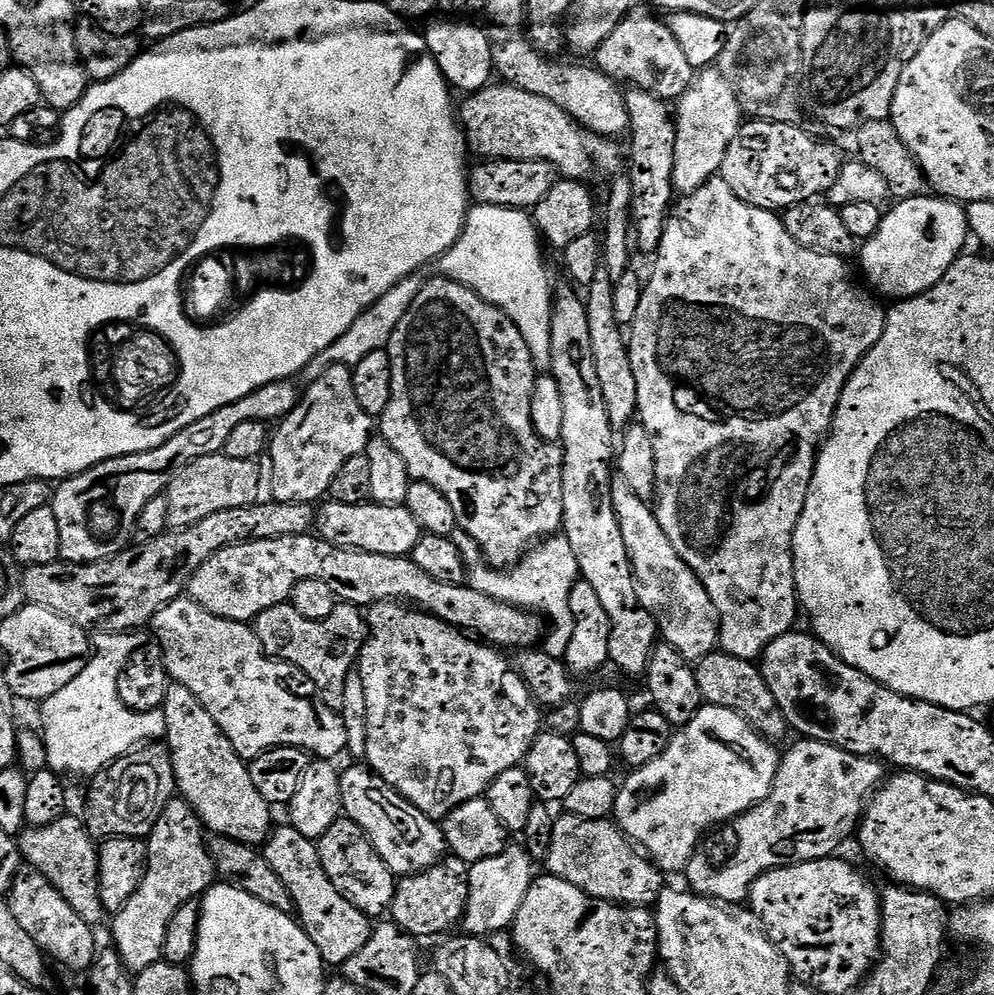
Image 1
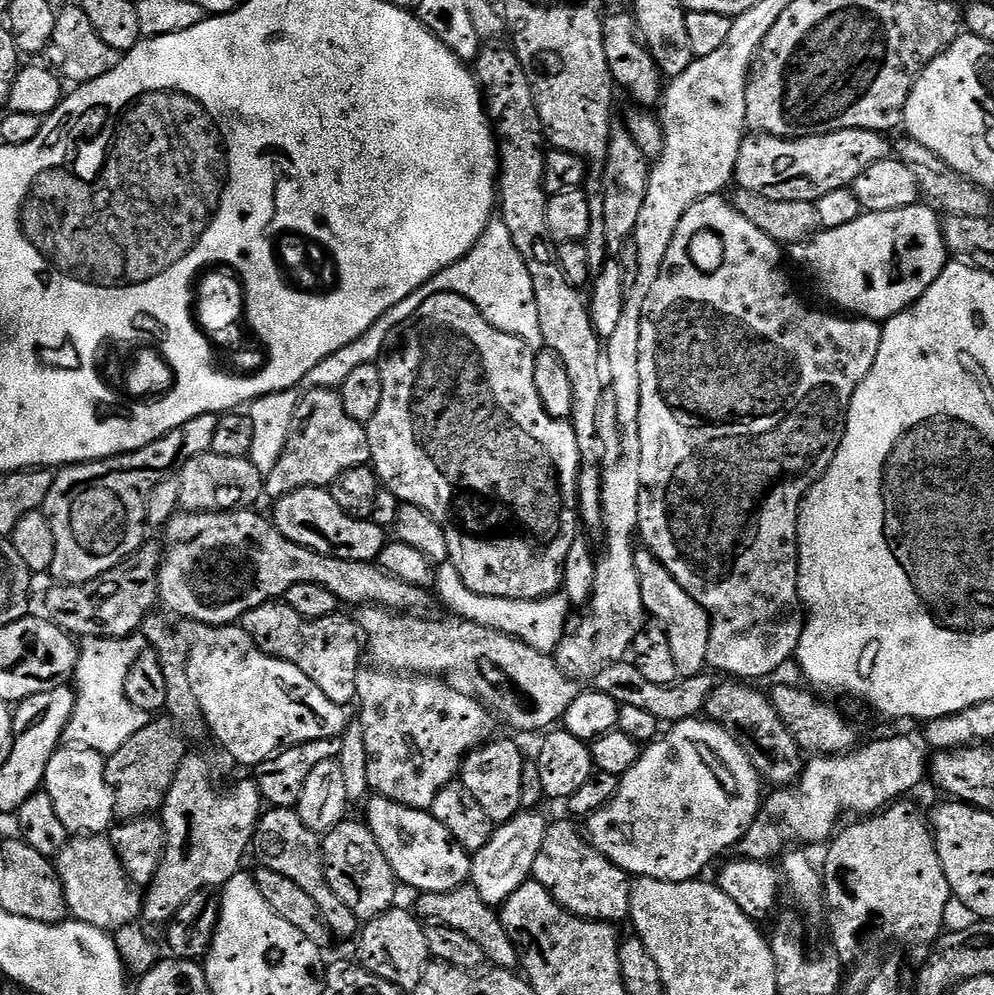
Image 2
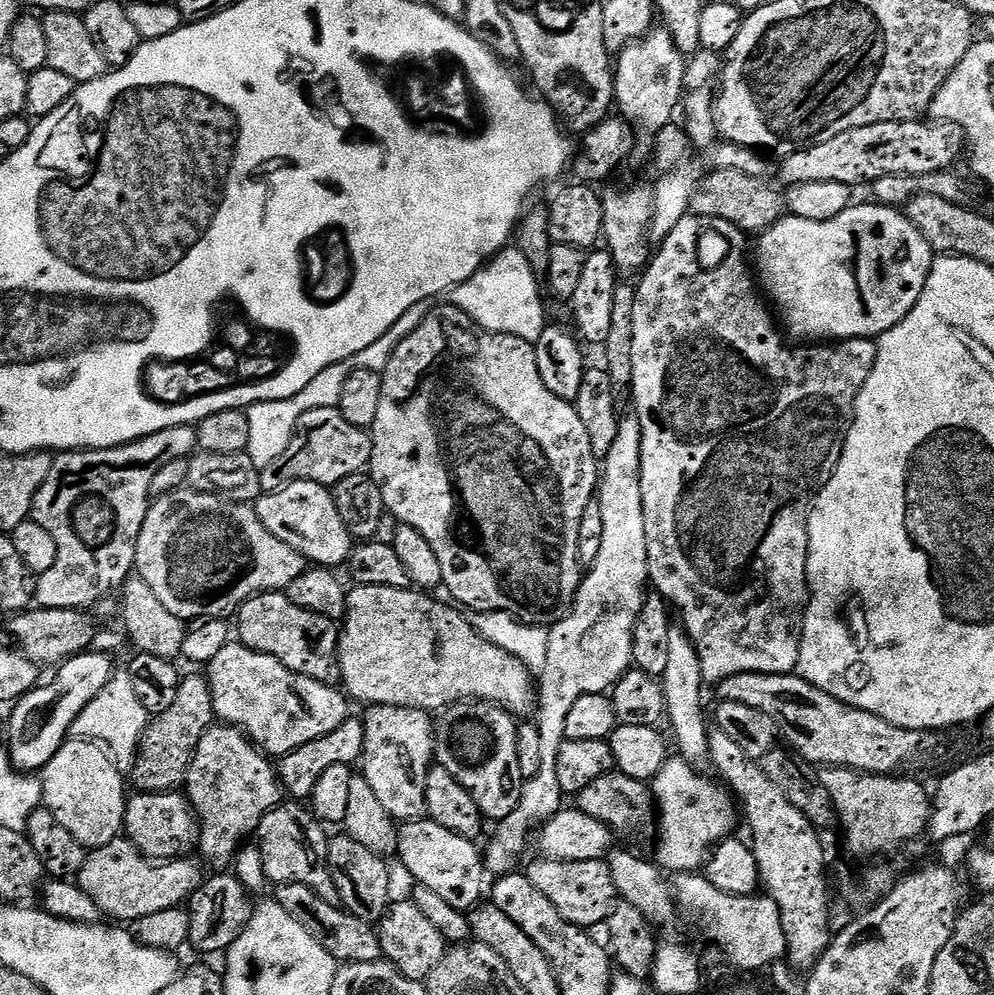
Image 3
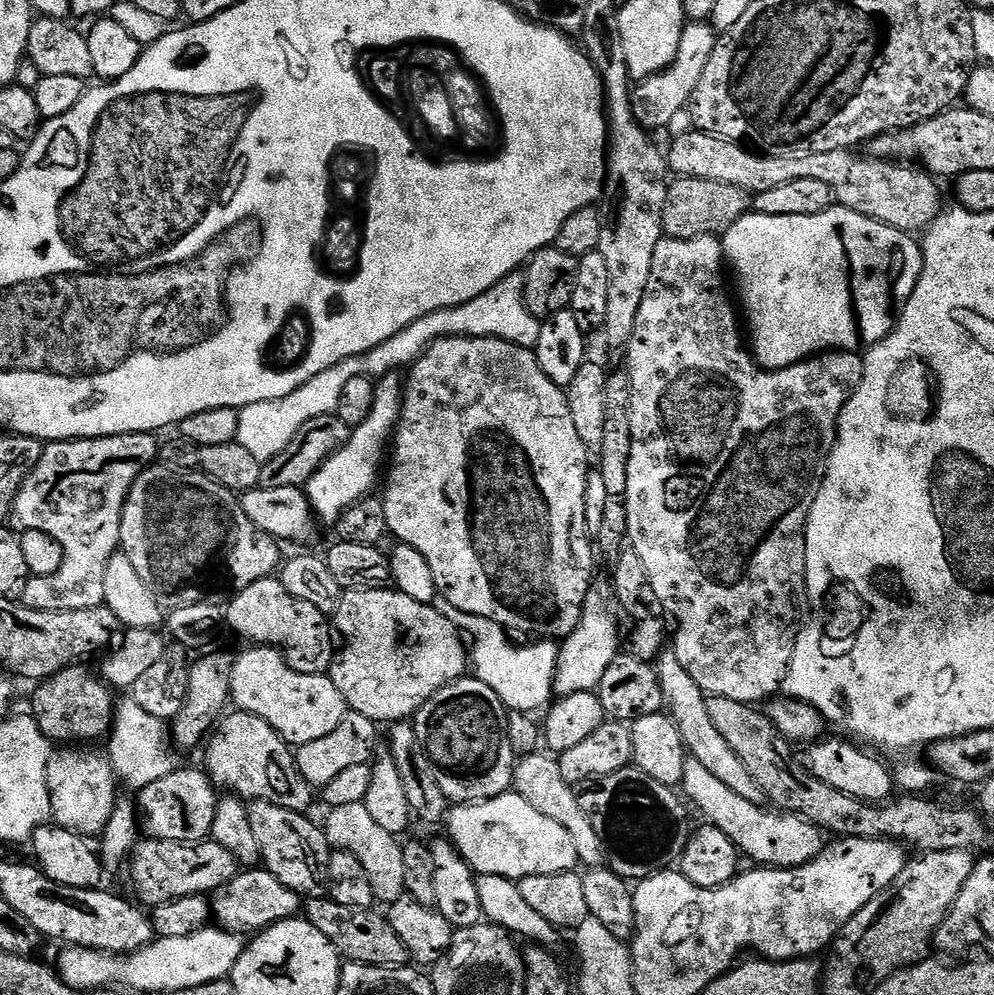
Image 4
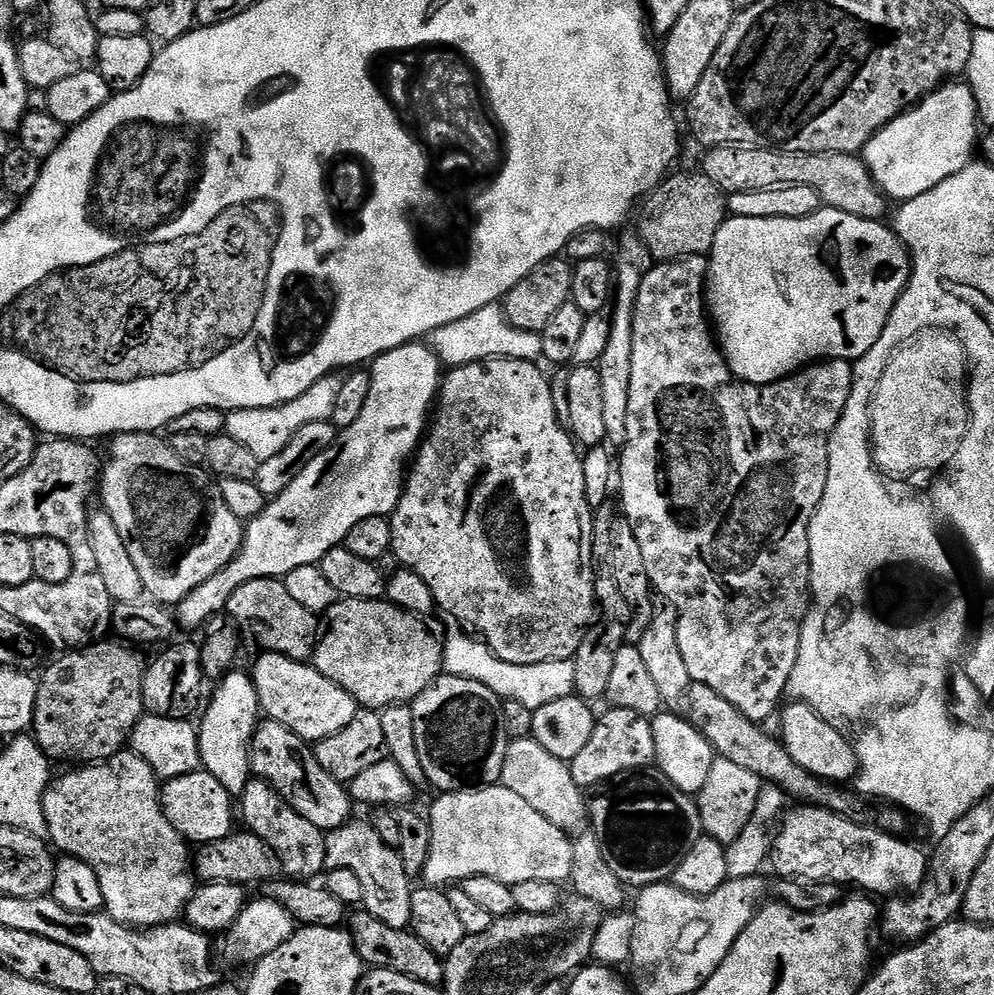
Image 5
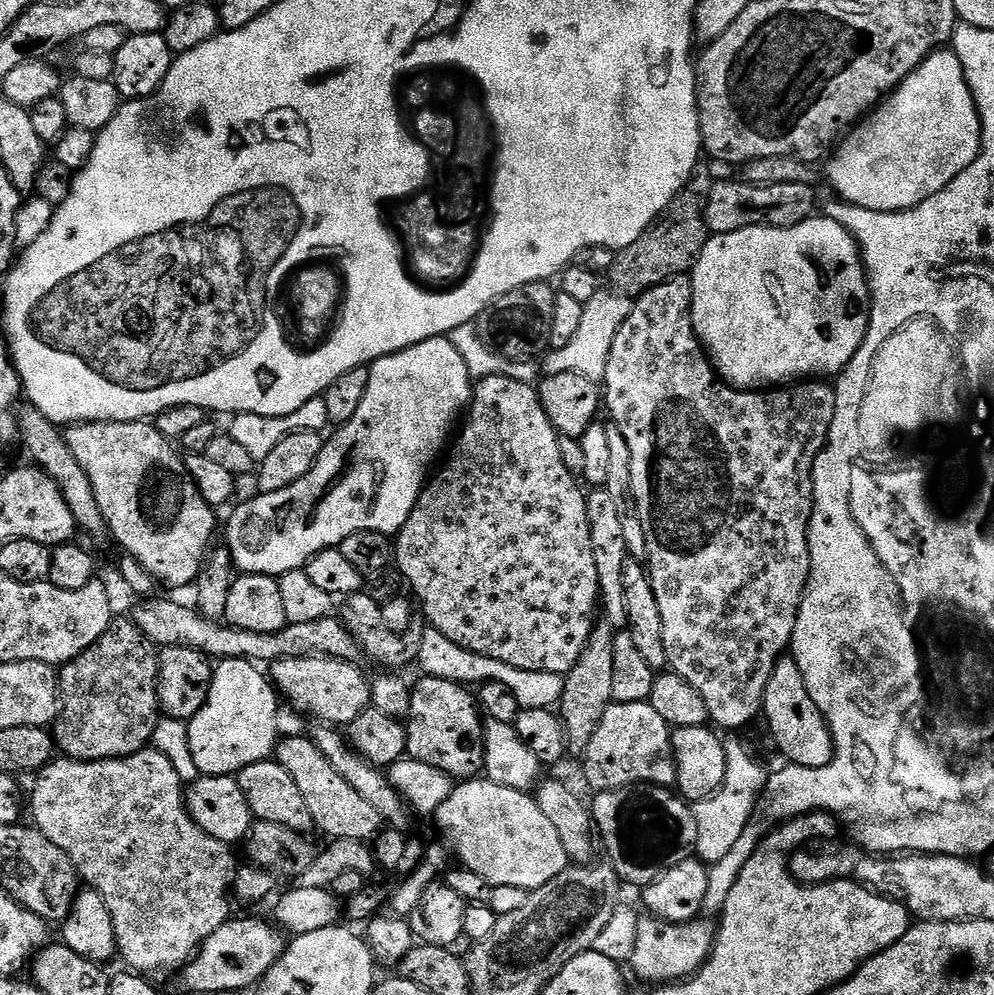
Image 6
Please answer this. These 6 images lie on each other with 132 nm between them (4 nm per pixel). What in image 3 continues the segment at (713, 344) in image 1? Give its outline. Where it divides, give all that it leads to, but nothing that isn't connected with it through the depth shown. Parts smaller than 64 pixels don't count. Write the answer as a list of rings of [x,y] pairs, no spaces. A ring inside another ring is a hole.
[[[695,214],[686,215],[678,222],[676,228],[672,230],[667,239],[657,249],[657,252],[659,251],[658,254],[656,255],[655,253],[653,255],[648,267],[645,268],[640,278],[642,279],[641,282],[640,284],[637,283],[636,286],[634,302],[634,346],[632,347],[632,383],[630,385],[630,393],[632,392],[632,400],[636,403],[636,416],[640,419],[640,467],[638,467],[638,473],[640,476],[642,510],[645,511],[646,550],[649,551],[648,578],[651,587],[656,587],[653,589],[663,596],[675,611],[676,608],[680,611],[680,616],[684,619],[684,624],[682,624],[683,631],[688,633],[692,640],[692,645],[696,647],[696,653],[702,666],[702,674],[705,681],[712,686],[719,684],[720,681],[726,678],[734,678],[734,674],[750,674],[751,672],[757,672],[758,674],[792,674],[797,671],[796,663],[800,657],[800,636],[804,633],[804,611],[808,609],[810,599],[808,595],[808,512],[805,505],[815,497],[818,489],[830,479],[832,471],[836,469],[836,464],[840,460],[840,455],[844,449],[844,437],[852,419],[852,409],[855,408],[858,394],[862,390],[866,378],[870,378],[870,374],[874,370],[874,362],[876,361],[877,341],[872,338],[824,342],[819,346],[796,346],[796,349],[791,352],[784,345],[786,336],[778,327],[778,320],[774,315],[773,309],[769,307],[765,297],[758,291],[758,284],[754,279],[754,272],[750,267],[749,261],[748,264],[744,261],[746,240],[745,233],[728,220],[710,219],[708,216],[697,216]]]

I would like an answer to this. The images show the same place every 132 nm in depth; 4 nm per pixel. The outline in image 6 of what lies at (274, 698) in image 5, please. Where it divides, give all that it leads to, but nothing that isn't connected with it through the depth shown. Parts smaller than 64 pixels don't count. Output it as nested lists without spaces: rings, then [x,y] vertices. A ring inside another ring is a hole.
[[[295,656],[271,661],[270,679],[279,695],[284,696],[300,712],[317,716],[317,721],[329,726],[347,726],[370,707],[372,686],[359,663],[339,660],[333,656]]]

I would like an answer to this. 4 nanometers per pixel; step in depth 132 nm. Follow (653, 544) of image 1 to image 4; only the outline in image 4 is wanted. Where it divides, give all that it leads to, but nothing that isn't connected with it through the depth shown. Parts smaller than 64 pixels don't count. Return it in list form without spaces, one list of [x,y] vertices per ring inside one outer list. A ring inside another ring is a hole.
[[[690,758],[686,762],[682,792],[687,803],[693,809],[696,807],[707,823],[722,830],[722,834],[726,834],[726,838],[734,842],[736,849],[747,859],[749,856],[753,860],[753,865],[765,868],[801,868],[815,856],[822,854],[826,846],[825,833],[819,828],[792,812],[773,810],[764,804],[755,804],[741,798],[723,782],[718,782],[718,778],[714,778],[714,774],[710,774],[710,770],[706,770],[706,766],[702,766],[702,762],[697,760]]]

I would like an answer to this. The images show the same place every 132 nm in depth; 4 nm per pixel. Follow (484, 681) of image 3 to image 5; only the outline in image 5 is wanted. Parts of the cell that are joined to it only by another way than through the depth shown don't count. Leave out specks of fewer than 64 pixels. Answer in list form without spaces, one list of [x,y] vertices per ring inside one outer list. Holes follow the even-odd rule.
[[[341,599],[330,613],[332,629],[315,641],[310,663],[330,682],[356,699],[364,710],[383,710],[416,700],[433,684],[444,666],[441,641],[413,612],[389,604],[387,599]]]

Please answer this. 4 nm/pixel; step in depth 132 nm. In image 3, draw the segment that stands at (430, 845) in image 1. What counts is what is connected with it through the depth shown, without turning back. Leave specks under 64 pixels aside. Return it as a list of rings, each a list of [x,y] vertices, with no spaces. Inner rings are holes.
[[[425,818],[399,825],[396,852],[417,885],[429,887],[454,910],[468,914],[486,896],[486,865],[481,849],[472,844],[475,843],[469,837],[459,836],[454,830],[446,830],[446,826],[438,826],[438,822]]]

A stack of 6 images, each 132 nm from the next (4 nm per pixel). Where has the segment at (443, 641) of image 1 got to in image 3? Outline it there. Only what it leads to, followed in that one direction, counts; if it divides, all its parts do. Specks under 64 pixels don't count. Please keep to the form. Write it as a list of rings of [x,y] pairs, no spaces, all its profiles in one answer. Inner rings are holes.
[[[371,705],[363,713],[366,742],[362,757],[362,774],[383,808],[397,822],[425,819],[426,782],[434,764],[434,720],[425,709]]]

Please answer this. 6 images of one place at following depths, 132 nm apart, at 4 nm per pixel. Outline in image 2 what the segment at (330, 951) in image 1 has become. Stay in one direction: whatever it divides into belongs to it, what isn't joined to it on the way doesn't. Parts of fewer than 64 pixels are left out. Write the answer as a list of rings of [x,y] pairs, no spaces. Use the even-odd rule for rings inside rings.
[[[269,807],[256,823],[252,848],[254,856],[256,852],[257,858],[260,859],[259,863],[263,867],[282,874],[282,878],[290,878],[290,882],[302,886],[302,890],[306,890],[306,894],[314,898],[333,937],[355,937],[359,933],[362,927],[361,921],[357,920],[355,914],[341,902],[338,894],[334,894],[334,890],[328,885],[324,873],[324,849],[321,837],[308,829],[296,808]]]

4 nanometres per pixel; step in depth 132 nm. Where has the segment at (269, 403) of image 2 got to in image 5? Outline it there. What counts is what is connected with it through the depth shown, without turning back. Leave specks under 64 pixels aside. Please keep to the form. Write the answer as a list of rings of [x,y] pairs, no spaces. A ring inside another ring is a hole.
[[[499,303],[482,306],[482,310],[474,310],[474,314],[466,314],[466,318],[458,318],[458,322],[450,322],[428,333],[426,343],[440,360],[441,365],[448,368],[457,368],[466,366],[470,362],[494,358],[514,358],[536,362],[542,357],[540,333],[515,328],[506,318],[504,309]],[[340,374],[323,376],[321,380],[314,382],[314,386],[310,386],[310,390],[306,390],[306,394],[298,394],[298,398],[285,404],[279,404],[273,408],[231,409],[224,422],[224,432],[230,438],[234,438],[234,442],[242,442],[242,446],[246,446],[246,450],[250,450],[254,458],[260,461],[274,458],[274,454],[284,449],[286,442],[290,442],[290,438],[295,432],[302,430],[306,422],[332,419],[334,402],[338,399],[338,390],[342,390],[343,381],[344,376]]]

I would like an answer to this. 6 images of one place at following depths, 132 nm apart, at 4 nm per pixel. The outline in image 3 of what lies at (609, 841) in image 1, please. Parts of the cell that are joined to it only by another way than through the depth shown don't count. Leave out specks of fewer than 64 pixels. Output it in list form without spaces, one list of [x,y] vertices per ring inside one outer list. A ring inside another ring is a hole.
[[[536,858],[526,874],[550,902],[554,902],[554,910],[566,918],[566,922],[576,924],[585,930],[592,930],[595,924],[603,925],[613,908],[618,903],[618,893],[614,886],[614,878],[610,874],[604,860],[590,862],[562,862]]]

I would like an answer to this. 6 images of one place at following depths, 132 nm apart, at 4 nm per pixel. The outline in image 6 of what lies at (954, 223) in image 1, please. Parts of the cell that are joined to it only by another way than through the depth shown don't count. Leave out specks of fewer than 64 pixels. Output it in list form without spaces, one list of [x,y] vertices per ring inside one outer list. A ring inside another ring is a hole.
[[[817,214],[812,219],[798,226],[789,228],[764,228],[754,226],[746,230],[734,230],[730,234],[709,235],[708,241],[696,265],[690,273],[692,278],[692,325],[696,337],[704,347],[716,370],[717,376],[731,388],[741,390],[768,390],[773,386],[784,386],[787,380],[799,381],[801,378],[832,378],[843,372],[844,367],[854,358],[868,333],[870,310],[872,309],[872,291],[868,289],[868,274],[864,270],[864,259],[860,257],[860,246],[842,225],[833,220],[831,215]]]

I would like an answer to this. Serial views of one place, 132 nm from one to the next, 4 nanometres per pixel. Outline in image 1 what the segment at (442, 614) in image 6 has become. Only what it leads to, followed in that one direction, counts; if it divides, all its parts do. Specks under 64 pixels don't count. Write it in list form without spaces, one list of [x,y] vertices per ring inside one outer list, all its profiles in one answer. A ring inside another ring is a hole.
[[[447,278],[429,279],[422,286],[418,298],[414,298],[414,306],[406,310],[406,318],[398,322],[394,334],[387,346],[390,366],[392,367],[392,389],[390,390],[390,406],[378,417],[379,435],[406,462],[408,475],[413,480],[430,482],[438,490],[446,494],[450,506],[454,506],[454,514],[459,531],[469,535],[472,542],[480,546],[487,557],[489,565],[497,569],[507,569],[520,563],[521,557],[537,542],[557,535],[564,527],[564,502],[562,500],[562,470],[564,469],[564,450],[551,440],[544,440],[536,433],[536,423],[532,417],[532,395],[536,385],[538,369],[532,360],[530,346],[526,346],[526,338],[514,326],[514,322],[500,308],[483,300],[474,290],[467,288],[456,280]]]

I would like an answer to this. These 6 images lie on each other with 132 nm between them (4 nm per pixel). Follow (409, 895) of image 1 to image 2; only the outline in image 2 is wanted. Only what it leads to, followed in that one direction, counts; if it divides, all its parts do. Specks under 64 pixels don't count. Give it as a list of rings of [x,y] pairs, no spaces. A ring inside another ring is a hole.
[[[465,886],[449,892],[425,892],[419,899],[414,905],[414,911],[421,921],[453,928],[466,934],[466,938],[474,938],[474,942],[482,946],[487,963],[497,969],[512,970],[517,967],[516,943],[512,941],[510,934],[506,934],[499,911],[493,905],[482,902],[479,887]]]

